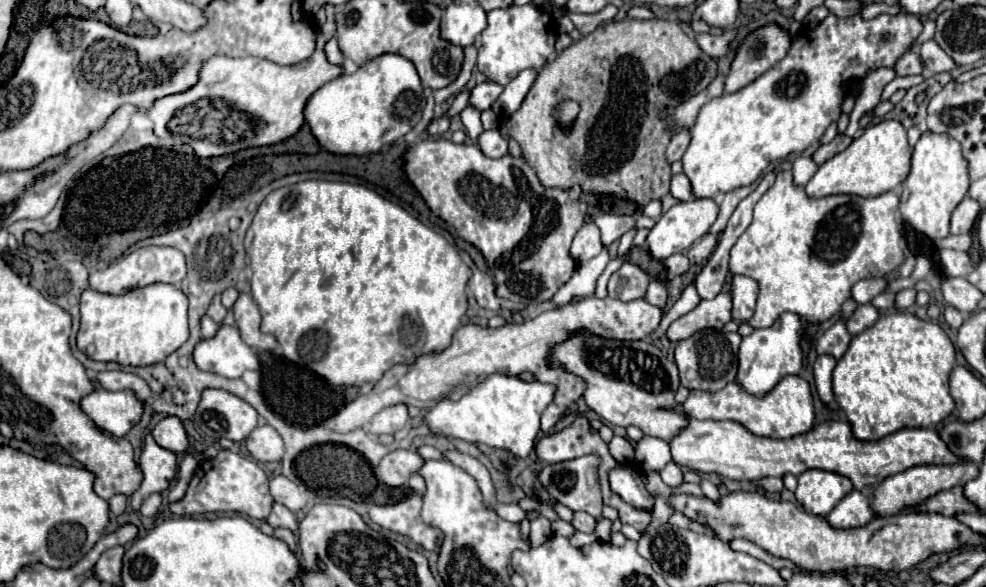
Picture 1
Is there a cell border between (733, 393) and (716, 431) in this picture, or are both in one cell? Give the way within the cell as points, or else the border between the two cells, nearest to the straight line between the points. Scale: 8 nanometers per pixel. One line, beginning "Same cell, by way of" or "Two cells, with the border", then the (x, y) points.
Two cells, with the border (689, 419), (703, 421), (733, 420), (738, 422), (738, 424), (743, 424), (744, 428), (747, 428), (752, 434), (766, 438), (786, 439), (803, 433)

